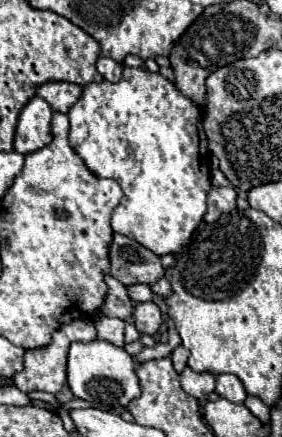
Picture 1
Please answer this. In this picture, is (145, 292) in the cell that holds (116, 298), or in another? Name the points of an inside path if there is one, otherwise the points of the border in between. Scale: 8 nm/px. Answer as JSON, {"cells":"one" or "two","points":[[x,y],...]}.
{"cells":"two","points":[[127,287],[128,296],[130,297],[130,300],[133,300],[133,303],[135,304]]}

